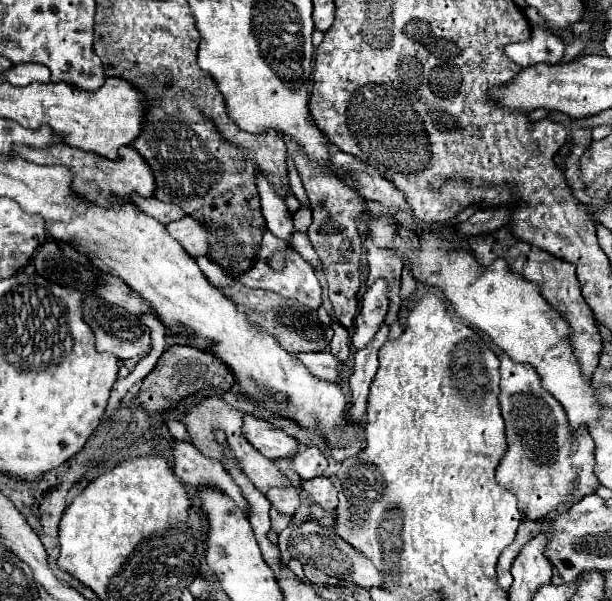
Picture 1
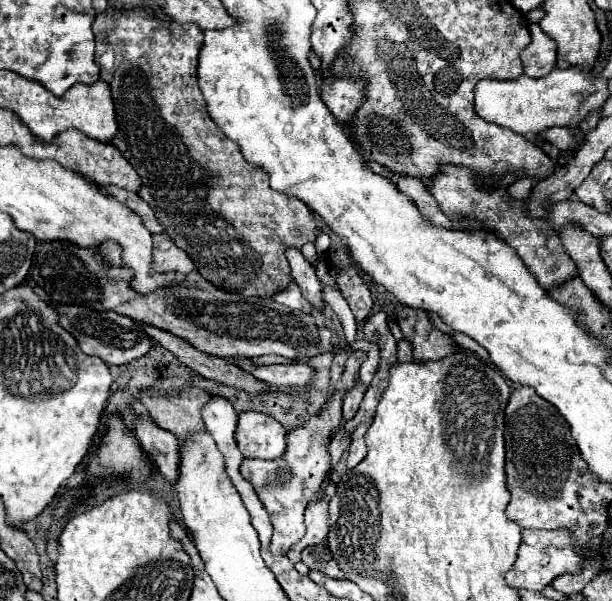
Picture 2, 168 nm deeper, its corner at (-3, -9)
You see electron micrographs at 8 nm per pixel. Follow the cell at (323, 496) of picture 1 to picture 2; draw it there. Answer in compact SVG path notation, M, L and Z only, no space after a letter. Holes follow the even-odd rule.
M320 495L318 499L314 499L306 507L306 513L304 513L306 535L296 545L292 545L290 551L286 553L292 563L298 563L300 561L300 551L306 545L318 545L318 543L324 543L326 541L326 537L328 537L328 521L330 521L328 503L330 503L330 499L324 497L324 495Z

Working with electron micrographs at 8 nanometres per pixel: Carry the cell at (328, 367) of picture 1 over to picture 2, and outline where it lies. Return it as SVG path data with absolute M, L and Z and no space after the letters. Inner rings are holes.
M230 357L234 365L252 373L256 379L274 387L308 387L316 375L316 369L308 363L286 363L286 365L252 365L246 357Z

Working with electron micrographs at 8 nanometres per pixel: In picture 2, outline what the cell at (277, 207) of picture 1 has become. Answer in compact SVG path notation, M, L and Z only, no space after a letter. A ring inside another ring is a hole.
M288 247L286 251L286 259L292 267L292 277L298 283L302 295L314 305L314 307L322 307L322 285L314 273L312 263L302 255L300 249L296 247Z

